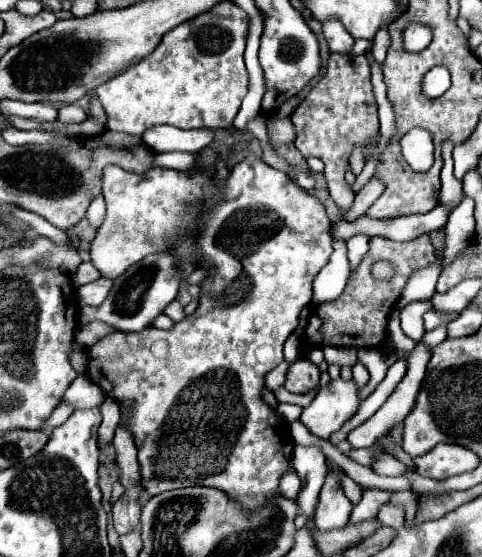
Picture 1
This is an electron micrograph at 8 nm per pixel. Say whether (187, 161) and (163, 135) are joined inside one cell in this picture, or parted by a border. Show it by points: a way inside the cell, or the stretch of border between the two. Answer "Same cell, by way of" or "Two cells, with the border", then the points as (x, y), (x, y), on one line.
Two cells, with the border (154, 153), (167, 153), (179, 151), (194, 153), (197, 155)

